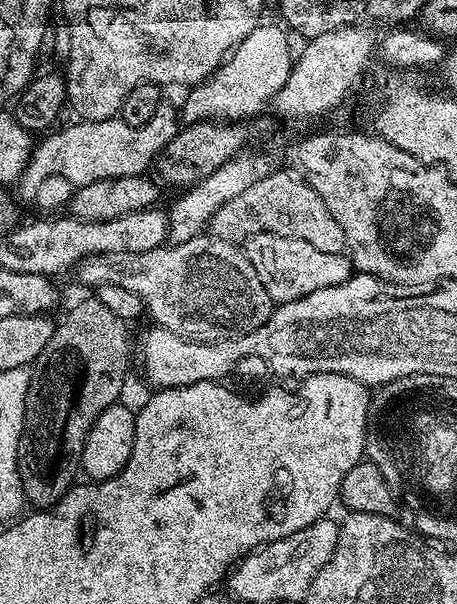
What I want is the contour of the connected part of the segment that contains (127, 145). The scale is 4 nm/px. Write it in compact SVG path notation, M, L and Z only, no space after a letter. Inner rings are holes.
M168 101L160 102L158 113L154 113L144 127L125 127L124 120L119 117L97 123L75 122L61 131L53 130L45 134L45 139L33 146L32 156L28 158L26 169L18 180L18 188L28 201L35 200L42 181L51 175L66 177L73 188L78 188L94 181L145 174L153 166L156 156L163 153L170 141L174 141L177 131L182 127L177 108L175 111Z

